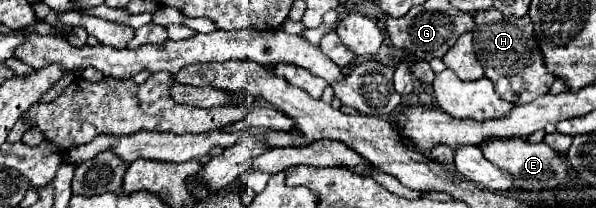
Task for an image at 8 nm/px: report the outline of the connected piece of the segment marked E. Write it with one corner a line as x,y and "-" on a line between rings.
493,138
493,140
485,140
485,144
481,144
481,152
491,164
505,168
505,172
509,172
513,176
513,182
523,192
533,192
533,190
541,190
541,188
561,188
567,180
567,164
545,142
531,144
521,138
509,138
509,140

